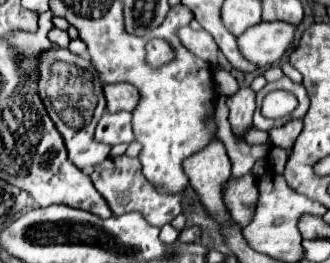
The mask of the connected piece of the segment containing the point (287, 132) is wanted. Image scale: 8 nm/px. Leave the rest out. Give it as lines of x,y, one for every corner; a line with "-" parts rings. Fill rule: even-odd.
288,120
288,124
284,124
280,128
272,128
272,132
268,132
268,136
274,146
292,150
292,142
296,142
300,132
302,132
302,120

